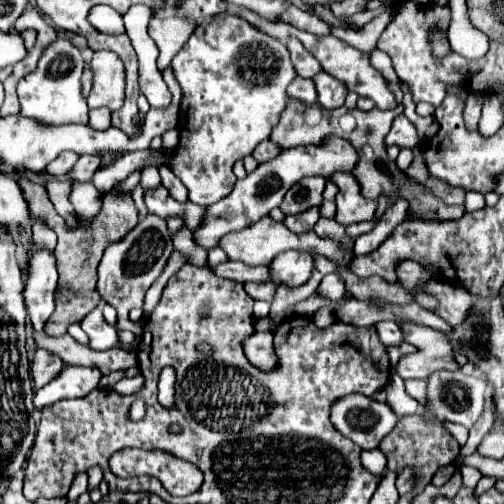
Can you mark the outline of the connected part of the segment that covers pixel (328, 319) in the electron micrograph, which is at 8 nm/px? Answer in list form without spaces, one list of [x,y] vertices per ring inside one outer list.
[[[328,308],[318,310],[316,316],[313,319],[313,322],[318,328],[327,328],[334,323],[331,310]]]

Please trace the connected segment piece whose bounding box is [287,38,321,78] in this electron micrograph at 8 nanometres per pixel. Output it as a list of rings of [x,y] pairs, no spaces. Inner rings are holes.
[[[289,38],[287,48],[289,48],[289,54],[291,54],[293,68],[297,70],[297,74],[301,78],[313,78],[315,74],[321,72],[321,64],[303,48],[303,44],[297,38]]]

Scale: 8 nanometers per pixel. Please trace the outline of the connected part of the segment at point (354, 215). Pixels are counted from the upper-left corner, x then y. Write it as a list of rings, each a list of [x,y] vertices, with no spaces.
[[[337,172],[331,178],[341,190],[337,194],[337,212],[335,220],[343,226],[349,226],[353,222],[365,222],[375,216],[377,202],[365,200],[361,196],[361,188],[357,186],[357,180],[349,172]]]

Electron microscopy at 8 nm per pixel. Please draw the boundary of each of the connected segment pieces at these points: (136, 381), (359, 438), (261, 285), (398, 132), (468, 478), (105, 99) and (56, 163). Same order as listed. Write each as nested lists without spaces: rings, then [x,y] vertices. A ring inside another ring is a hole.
[[[139,374],[139,376],[135,376],[135,378],[123,378],[123,380],[119,380],[119,382],[115,384],[115,390],[117,390],[119,394],[133,394],[133,392],[141,390],[143,384],[145,384],[145,378]]]
[[[349,394],[333,402],[331,422],[337,432],[361,448],[377,448],[395,424],[395,412],[385,404],[363,394]]]
[[[245,282],[245,292],[255,300],[273,300],[275,284],[273,282]]]
[[[399,114],[399,116],[393,120],[391,132],[387,134],[385,144],[387,144],[387,146],[397,144],[399,148],[413,148],[417,142],[419,142],[419,138],[417,138],[415,126],[407,120],[405,114]]]
[[[467,466],[467,468],[463,468],[463,488],[469,488],[469,490],[473,490],[475,486],[477,486],[477,482],[479,482],[479,478],[481,478],[481,472],[477,470],[477,468],[471,468],[471,466]]]
[[[95,52],[91,62],[89,62],[89,66],[93,70],[93,90],[89,94],[89,108],[105,106],[109,110],[119,110],[123,106],[123,98],[125,98],[125,70],[123,70],[123,62],[113,52]]]
[[[65,152],[59,158],[55,158],[53,162],[49,162],[49,166],[45,166],[45,172],[51,174],[51,176],[63,176],[71,170],[71,166],[77,162],[77,158],[79,156],[73,154],[73,152]]]

